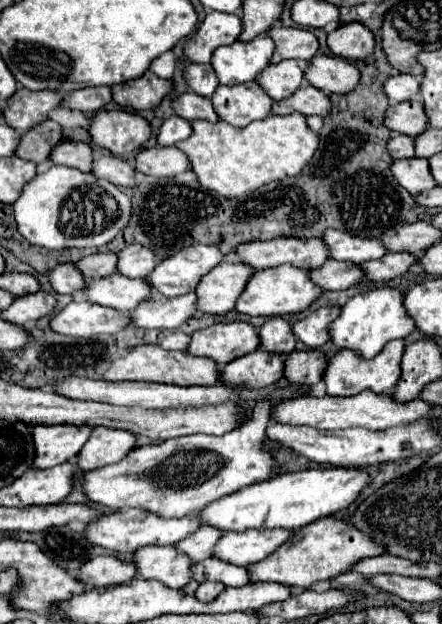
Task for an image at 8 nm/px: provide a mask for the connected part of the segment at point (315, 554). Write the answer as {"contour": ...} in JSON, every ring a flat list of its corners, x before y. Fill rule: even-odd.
{"contour":[[322,517,306,527,300,527,300,531,294,531,294,535,278,547,272,555,258,563,250,563,246,567,250,571,250,581,276,581,284,585,296,585,308,589,316,581,330,581,342,571,348,571,354,563,366,557,382,555,384,547,374,543,368,535,358,531,354,525,334,519,334,517]]}

